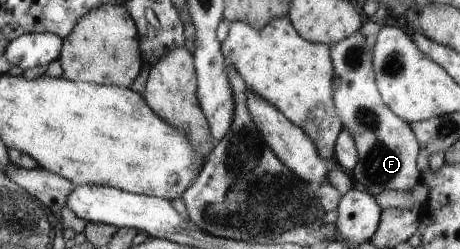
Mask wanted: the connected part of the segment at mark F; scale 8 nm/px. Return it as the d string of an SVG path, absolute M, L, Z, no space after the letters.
M360 31L329 46L333 64L333 100L344 128L348 128L355 141L359 163L351 171L352 180L368 194L375 196L382 190L406 191L421 181L416 158L421 145L411 124L400 119L384 105L375 82L373 49L366 46Z

